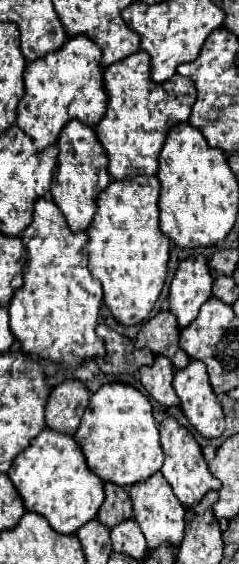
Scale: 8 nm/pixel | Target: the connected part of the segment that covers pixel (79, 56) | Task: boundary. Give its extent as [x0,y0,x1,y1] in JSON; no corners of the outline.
[17,35,107,149]

